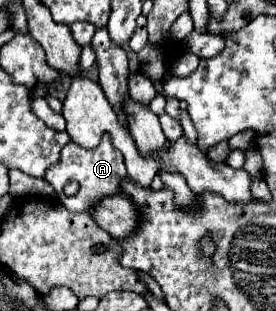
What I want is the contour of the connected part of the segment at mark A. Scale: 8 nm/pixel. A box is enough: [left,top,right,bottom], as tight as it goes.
[45,133,125,213]

